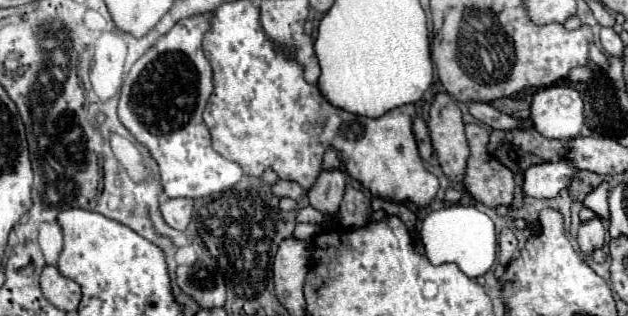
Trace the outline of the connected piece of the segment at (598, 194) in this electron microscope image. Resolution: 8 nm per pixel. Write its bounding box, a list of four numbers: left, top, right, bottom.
[583,182,610,222]

